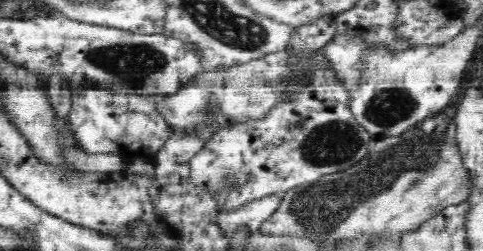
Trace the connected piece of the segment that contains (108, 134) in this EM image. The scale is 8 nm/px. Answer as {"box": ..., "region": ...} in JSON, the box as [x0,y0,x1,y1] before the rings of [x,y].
{"box":[68,89,173,165],"region":[[[87,89],[71,94],[72,109],[68,124],[74,143],[85,154],[114,154],[129,165],[136,159],[154,165],[158,152],[173,131],[154,110],[150,96],[124,95],[104,89]]]}

